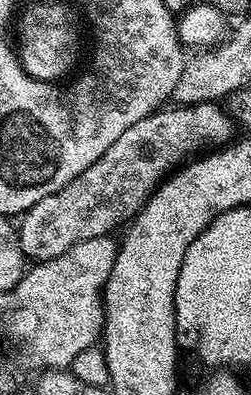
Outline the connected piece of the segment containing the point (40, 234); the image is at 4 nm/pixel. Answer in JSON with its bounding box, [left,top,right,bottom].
[19,101,233,263]

